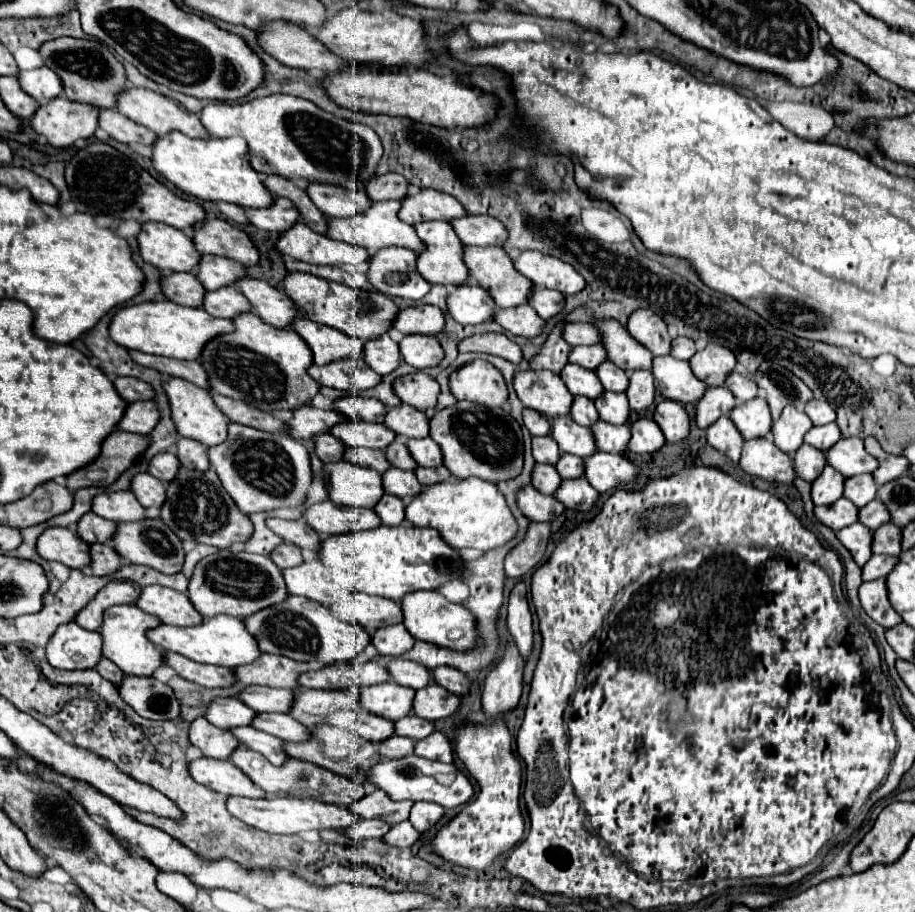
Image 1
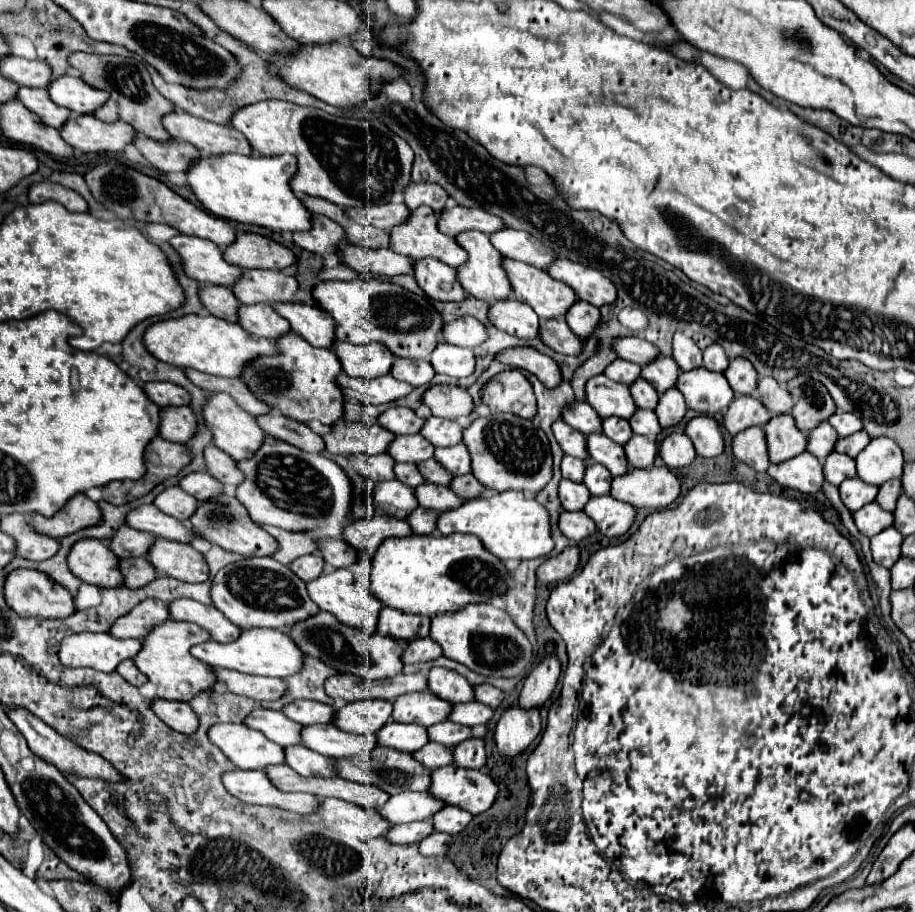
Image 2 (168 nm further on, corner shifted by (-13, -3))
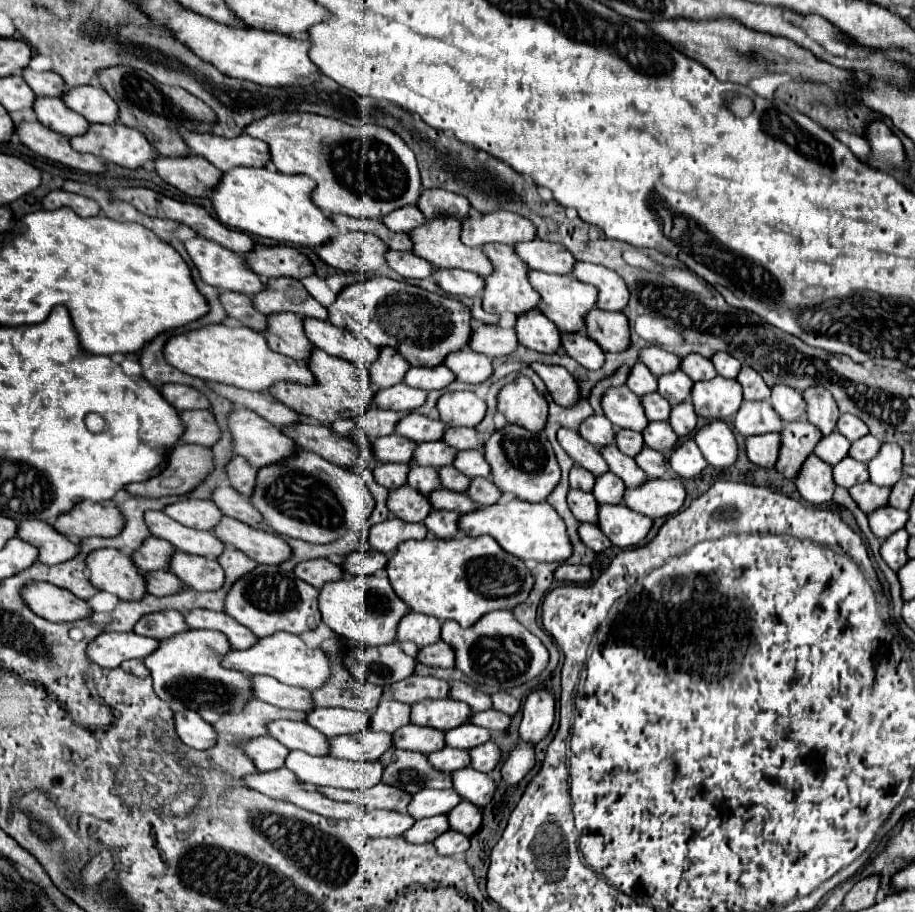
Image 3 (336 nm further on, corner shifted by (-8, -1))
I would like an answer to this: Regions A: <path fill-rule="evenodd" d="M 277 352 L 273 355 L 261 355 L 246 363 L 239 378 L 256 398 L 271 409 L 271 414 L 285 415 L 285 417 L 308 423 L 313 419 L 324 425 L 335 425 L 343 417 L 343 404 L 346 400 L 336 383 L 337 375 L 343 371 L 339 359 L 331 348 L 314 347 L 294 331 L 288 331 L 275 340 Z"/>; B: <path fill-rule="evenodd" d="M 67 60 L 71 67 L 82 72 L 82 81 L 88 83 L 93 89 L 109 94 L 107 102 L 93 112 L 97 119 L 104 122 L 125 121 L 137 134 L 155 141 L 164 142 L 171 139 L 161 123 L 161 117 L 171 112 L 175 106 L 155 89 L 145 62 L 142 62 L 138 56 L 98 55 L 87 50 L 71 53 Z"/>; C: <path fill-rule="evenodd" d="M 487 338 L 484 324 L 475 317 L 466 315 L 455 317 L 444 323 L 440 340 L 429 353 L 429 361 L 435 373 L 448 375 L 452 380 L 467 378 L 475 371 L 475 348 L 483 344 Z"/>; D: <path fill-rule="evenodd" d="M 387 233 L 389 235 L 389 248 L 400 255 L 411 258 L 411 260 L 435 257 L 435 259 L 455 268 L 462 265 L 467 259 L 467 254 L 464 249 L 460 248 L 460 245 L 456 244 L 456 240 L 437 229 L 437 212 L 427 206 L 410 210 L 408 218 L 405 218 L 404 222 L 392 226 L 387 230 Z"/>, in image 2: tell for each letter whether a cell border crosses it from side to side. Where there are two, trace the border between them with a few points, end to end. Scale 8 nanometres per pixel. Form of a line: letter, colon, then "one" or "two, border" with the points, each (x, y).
A: one
B: one
C: two, border (440, 339), (457, 346), (473, 350)
D: one

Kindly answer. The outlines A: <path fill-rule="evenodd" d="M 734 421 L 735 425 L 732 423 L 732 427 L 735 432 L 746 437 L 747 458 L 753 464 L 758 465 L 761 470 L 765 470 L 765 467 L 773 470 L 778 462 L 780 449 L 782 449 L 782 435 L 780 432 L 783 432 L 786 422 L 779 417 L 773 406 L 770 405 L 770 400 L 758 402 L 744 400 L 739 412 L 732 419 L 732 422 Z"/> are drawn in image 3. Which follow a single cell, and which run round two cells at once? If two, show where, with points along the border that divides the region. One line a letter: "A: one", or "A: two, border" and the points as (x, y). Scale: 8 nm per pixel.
A: two, border (779, 433), (765, 432), (746, 438)

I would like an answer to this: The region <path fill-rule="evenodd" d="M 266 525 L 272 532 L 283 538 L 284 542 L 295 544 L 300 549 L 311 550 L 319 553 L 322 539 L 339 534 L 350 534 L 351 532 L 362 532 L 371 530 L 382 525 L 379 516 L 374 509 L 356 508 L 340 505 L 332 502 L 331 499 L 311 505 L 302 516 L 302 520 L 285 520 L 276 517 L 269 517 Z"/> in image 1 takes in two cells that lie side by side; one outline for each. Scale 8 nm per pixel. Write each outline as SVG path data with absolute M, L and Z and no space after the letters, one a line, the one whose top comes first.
M331 499L309 506L302 519L321 534L322 539L371 530L382 525L374 509L340 505Z
M269 517L266 525L272 532L283 538L284 542L295 544L300 549L311 550L315 554L319 553L322 537L316 530L308 526L302 520L285 520L276 517Z

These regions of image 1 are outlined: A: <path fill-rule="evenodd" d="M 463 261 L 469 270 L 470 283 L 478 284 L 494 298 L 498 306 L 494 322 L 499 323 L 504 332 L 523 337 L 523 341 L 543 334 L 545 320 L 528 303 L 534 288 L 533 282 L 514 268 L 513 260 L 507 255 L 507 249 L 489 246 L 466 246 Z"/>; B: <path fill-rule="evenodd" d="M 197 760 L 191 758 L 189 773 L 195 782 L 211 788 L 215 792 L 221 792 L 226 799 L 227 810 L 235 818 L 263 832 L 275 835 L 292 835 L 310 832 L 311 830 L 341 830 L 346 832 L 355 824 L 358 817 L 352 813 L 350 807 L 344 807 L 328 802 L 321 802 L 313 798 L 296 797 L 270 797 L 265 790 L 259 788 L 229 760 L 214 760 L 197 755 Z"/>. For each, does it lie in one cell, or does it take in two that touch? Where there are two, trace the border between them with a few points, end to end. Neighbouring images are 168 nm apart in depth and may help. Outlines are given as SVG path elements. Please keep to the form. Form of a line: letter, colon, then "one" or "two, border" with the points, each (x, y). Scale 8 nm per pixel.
A: two, border (528, 303), (508, 308), (498, 308)
B: two, border (268, 796), (253, 798), (230, 795), (228, 797)

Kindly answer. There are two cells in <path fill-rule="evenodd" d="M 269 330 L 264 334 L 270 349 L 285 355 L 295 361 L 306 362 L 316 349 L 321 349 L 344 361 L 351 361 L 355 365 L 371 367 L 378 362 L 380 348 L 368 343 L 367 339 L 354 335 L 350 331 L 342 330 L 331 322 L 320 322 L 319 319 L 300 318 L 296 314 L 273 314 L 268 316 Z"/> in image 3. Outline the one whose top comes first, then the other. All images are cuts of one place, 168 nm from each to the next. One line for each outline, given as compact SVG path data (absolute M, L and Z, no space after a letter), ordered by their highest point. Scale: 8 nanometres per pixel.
M296 314L268 316L269 330L264 334L270 349L295 361L306 362L316 347L307 338L303 318Z
M303 318L303 324L307 338L316 349L355 365L371 367L378 362L380 348L368 343L367 339L342 330L331 322L320 322L319 319Z

